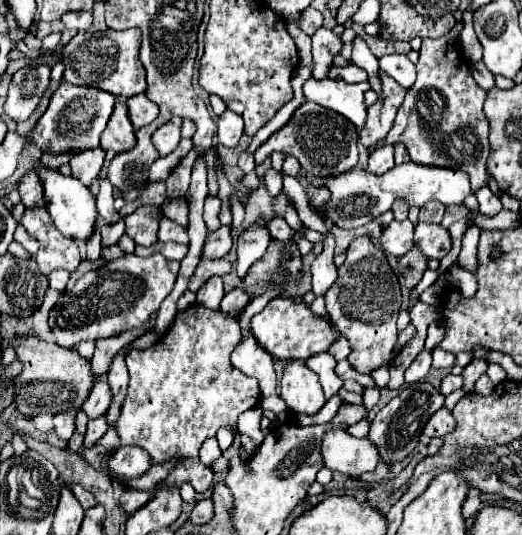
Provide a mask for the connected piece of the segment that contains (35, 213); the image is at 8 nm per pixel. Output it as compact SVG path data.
M44 207L26 209L20 219L20 225L26 231L30 231L30 235L36 237L40 243L36 261L44 275L48 275L50 271L54 271L58 267L62 267L66 271L74 271L78 267L78 263L80 263L78 245L70 237L64 237L54 227L54 223Z

